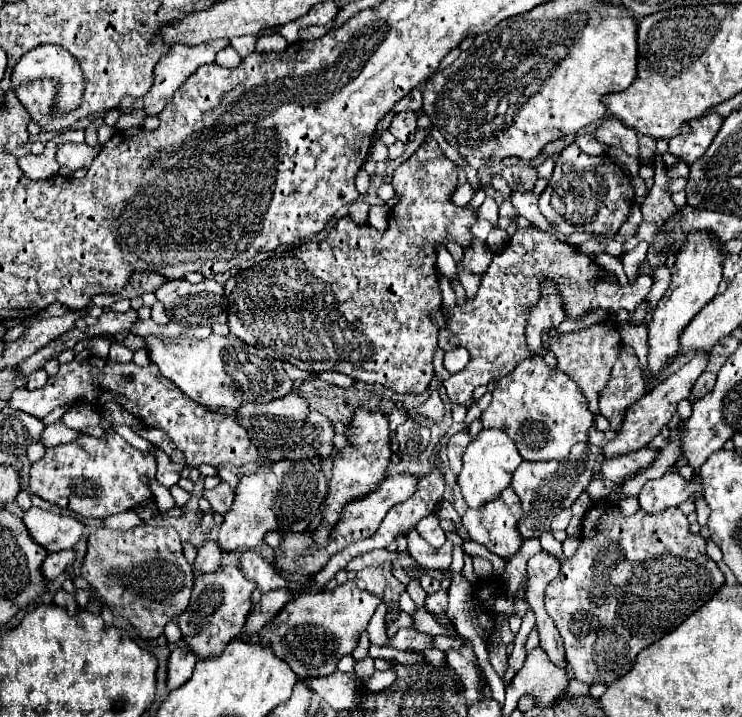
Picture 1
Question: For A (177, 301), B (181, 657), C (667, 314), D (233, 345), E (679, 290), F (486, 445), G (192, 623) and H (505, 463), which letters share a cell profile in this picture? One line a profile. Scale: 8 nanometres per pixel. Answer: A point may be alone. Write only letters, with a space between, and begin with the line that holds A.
A
B
C E
D
F H
G

